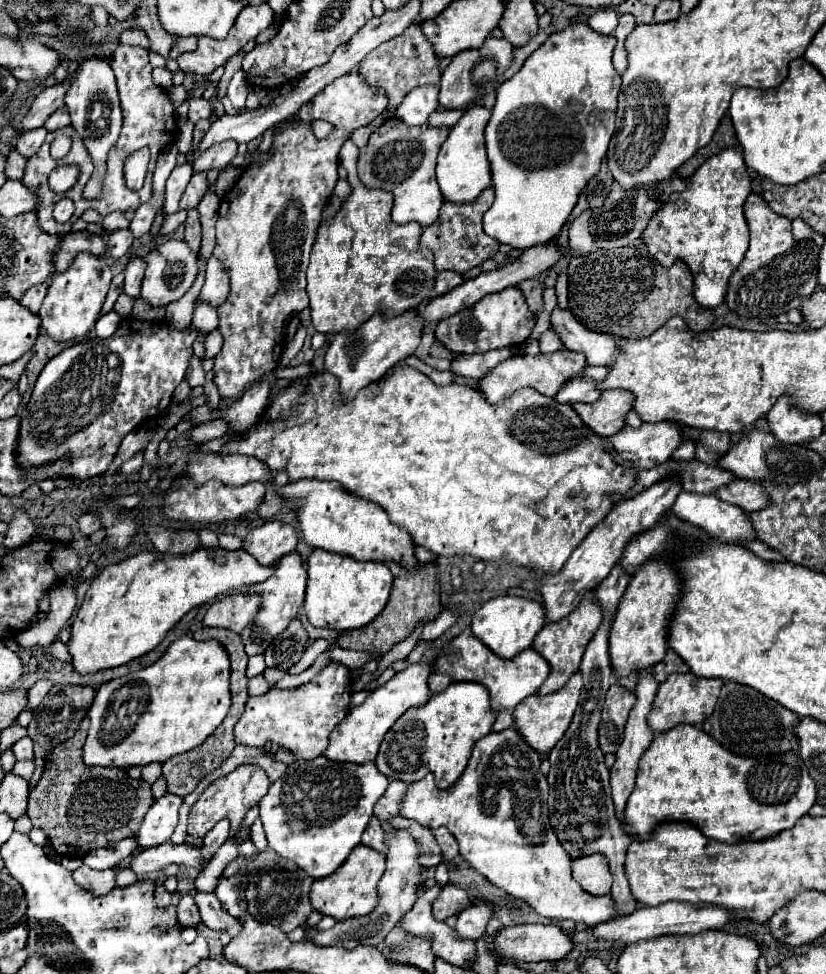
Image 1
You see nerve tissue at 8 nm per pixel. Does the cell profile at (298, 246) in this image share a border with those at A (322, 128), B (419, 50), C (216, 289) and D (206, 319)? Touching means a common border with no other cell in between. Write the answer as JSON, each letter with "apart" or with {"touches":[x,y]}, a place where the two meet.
{"A":{"touches":[313,131]},"B":{"touches":[373,88]},"C":{"touches":[227,279]},"D":{"touches":[217,318]}}

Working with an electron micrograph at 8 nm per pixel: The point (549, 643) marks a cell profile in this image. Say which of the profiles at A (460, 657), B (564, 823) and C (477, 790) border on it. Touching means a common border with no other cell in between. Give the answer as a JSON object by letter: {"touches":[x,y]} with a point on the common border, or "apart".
{"A":{"touches":[543,657]},"B":{"touches":[594,632]},"C":"apart"}

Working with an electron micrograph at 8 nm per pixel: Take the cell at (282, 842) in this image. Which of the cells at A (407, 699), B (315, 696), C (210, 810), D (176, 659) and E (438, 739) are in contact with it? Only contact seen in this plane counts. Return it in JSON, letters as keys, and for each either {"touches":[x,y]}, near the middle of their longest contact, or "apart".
{"A":{"touches":[347,761]},"B":{"touches":[309,759]},"C":{"touches":[265,793]},"D":"apart","E":{"touches":[381,771]}}

